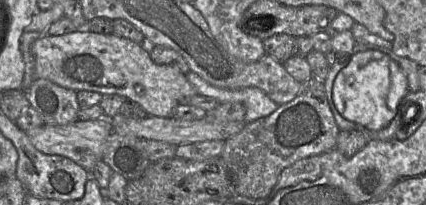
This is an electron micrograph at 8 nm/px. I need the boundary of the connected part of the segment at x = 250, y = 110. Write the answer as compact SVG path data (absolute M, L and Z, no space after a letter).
M191 70L185 75L188 81L195 86L199 95L212 97L219 103L240 102L244 104L246 107L244 118L246 124L270 115L279 106L277 103L272 101L264 91L257 87L226 90L209 84Z

